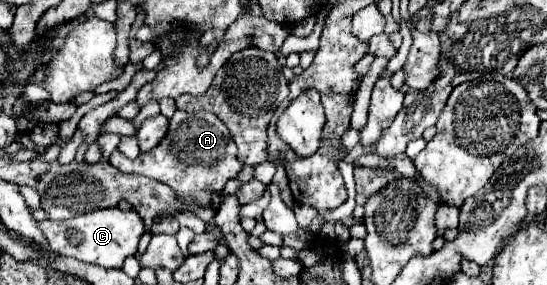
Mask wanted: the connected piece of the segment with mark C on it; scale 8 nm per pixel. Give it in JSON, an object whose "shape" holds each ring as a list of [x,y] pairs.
{"shape":[[[95,209],[93,213],[83,213],[65,221],[43,221],[39,223],[45,233],[49,247],[65,257],[75,257],[83,263],[93,263],[99,267],[121,267],[123,261],[137,253],[141,235],[145,233],[143,221],[137,211],[123,209]]]}

